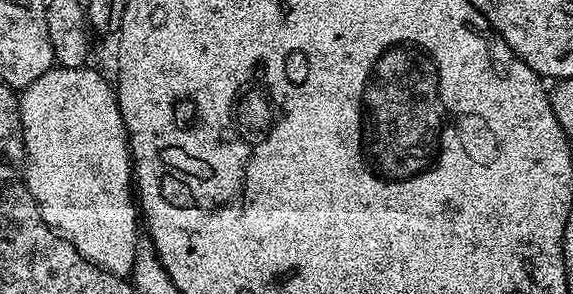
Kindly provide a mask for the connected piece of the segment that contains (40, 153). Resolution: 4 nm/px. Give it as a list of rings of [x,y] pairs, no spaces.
[[[55,65],[40,80],[21,91],[22,127],[26,145],[24,185],[30,189],[43,220],[87,258],[93,266],[117,278],[126,278],[134,269],[134,253],[140,241],[140,216],[132,193],[132,155],[126,125],[118,107],[115,87],[89,65],[64,68]]]

